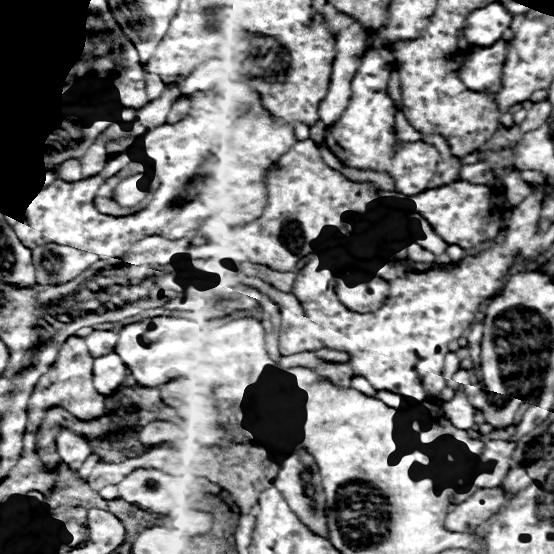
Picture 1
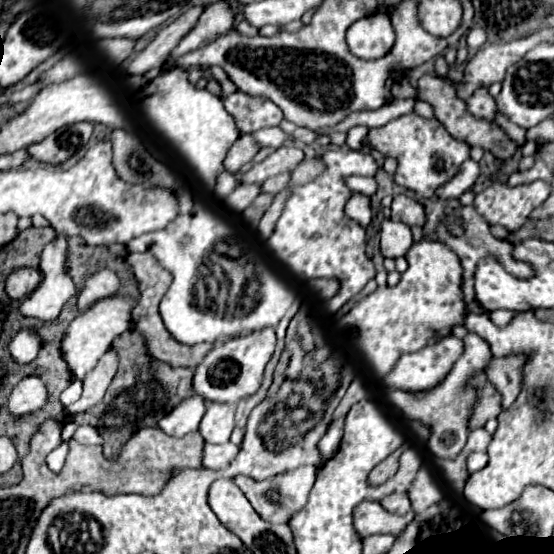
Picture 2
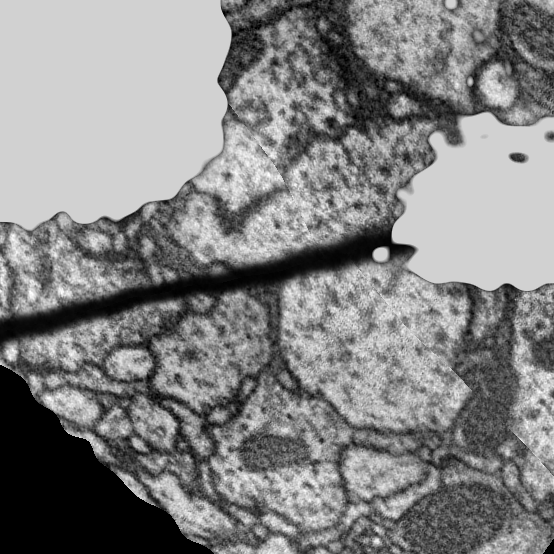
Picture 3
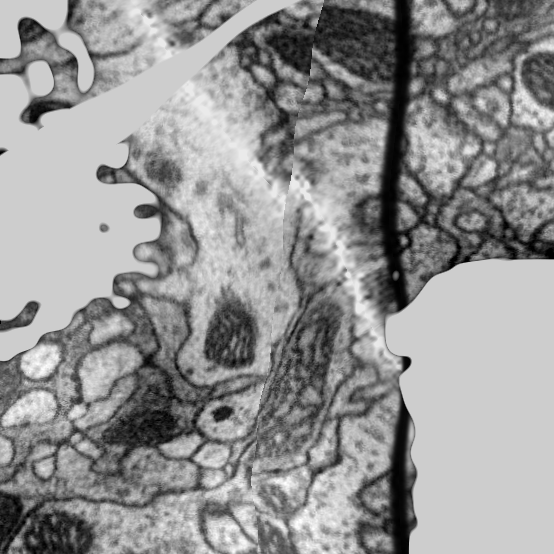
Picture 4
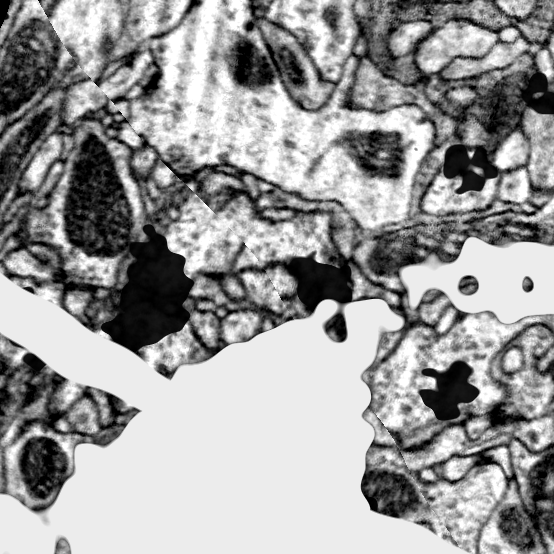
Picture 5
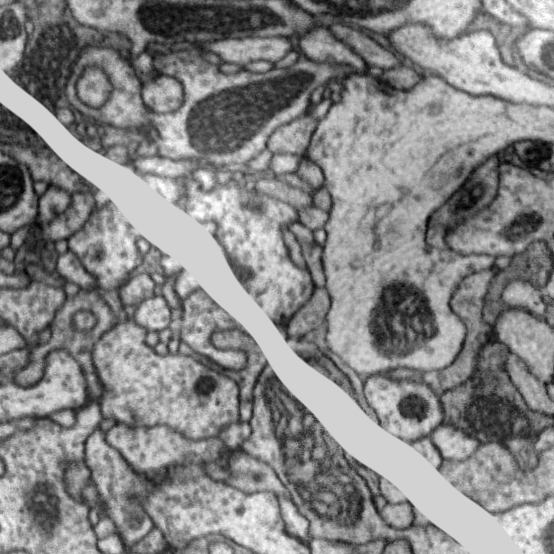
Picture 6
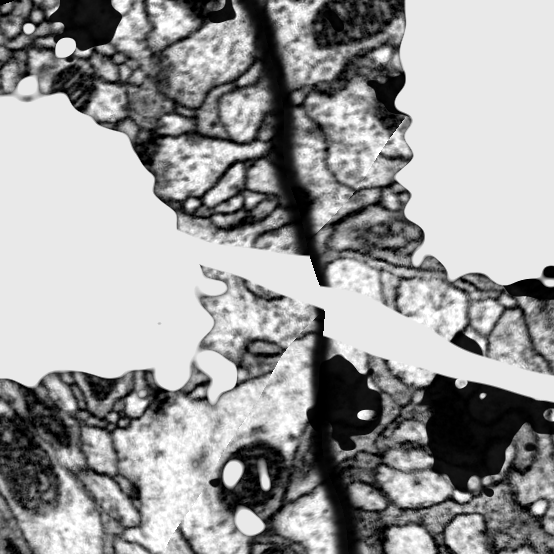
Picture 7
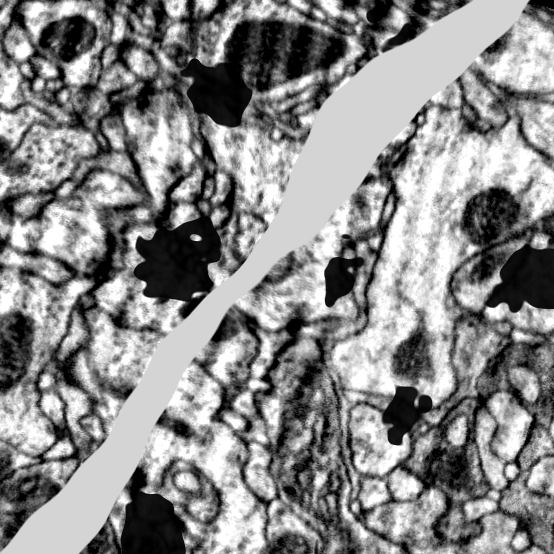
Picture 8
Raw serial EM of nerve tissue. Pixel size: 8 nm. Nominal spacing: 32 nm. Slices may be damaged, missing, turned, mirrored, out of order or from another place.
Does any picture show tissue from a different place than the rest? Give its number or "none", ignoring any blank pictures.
3

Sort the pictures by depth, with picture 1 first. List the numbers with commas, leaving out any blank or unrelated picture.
1, 7, 8, 5, 4, 6, 2

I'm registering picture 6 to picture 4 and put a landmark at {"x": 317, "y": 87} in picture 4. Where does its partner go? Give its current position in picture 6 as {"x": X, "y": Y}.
{"x": 277, "y": 156}

